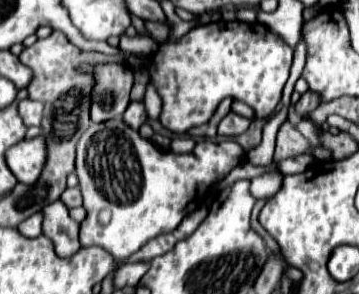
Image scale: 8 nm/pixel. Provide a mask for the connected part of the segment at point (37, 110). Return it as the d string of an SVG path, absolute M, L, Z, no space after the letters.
M30 98L20 100L20 104L18 104L18 114L22 116L22 122L26 126L40 126L42 110L44 110L42 102L36 102L36 100L30 100Z

